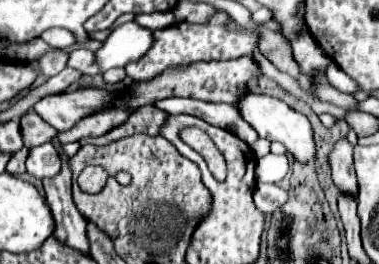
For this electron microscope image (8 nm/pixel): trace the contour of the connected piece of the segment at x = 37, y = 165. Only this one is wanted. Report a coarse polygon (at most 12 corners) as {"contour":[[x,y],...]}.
{"contour":[[51,143],[29,149],[29,175],[57,175],[61,159]]}

